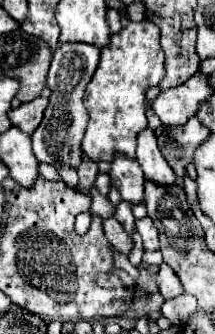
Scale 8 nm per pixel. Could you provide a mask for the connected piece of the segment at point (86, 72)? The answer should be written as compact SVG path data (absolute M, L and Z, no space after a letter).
M63 43L51 59L47 87L51 89L49 105L45 109L45 117L37 131L31 135L33 153L41 163L69 163L77 167L83 159L81 153L81 137L87 125L87 109L83 105L85 87L91 81L95 69L99 65L99 49L95 45L85 43Z

